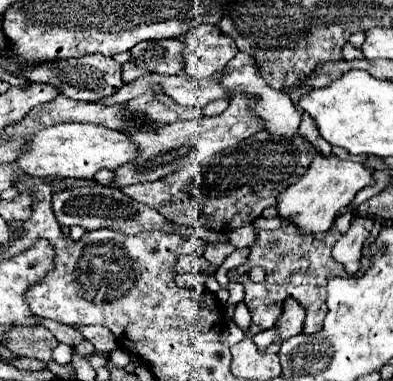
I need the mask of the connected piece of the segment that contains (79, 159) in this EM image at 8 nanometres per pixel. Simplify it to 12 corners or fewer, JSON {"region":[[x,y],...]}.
{"region":[[60,123],[30,137],[32,177],[92,179],[136,159],[130,135]]}

